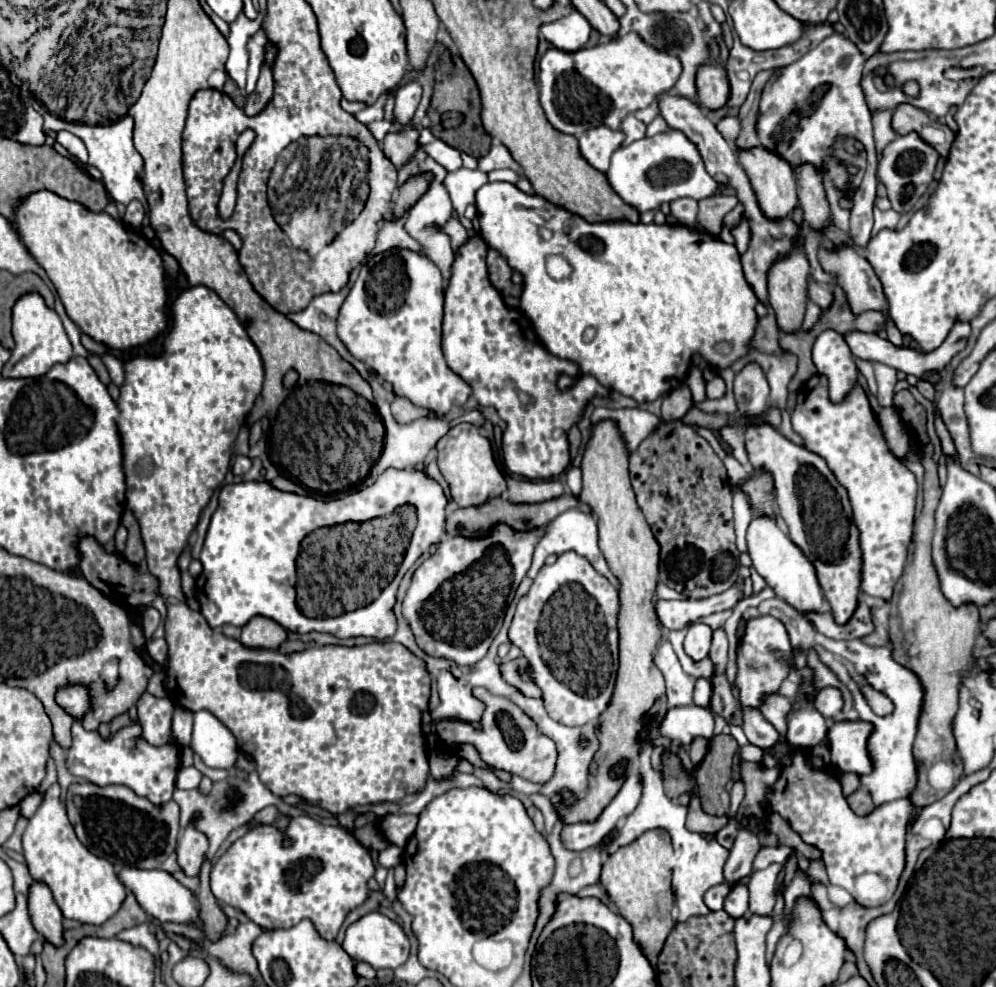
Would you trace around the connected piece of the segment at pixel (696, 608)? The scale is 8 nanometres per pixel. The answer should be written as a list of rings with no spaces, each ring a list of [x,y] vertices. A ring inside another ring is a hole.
[[[736,584],[722,594],[714,594],[708,598],[657,600],[655,610],[663,628],[682,630],[684,626],[700,620],[702,616],[734,608],[740,598],[742,598],[742,588],[740,584]]]

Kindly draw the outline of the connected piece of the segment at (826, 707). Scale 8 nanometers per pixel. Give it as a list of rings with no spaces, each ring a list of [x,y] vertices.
[[[822,688],[816,696],[816,708],[818,712],[826,718],[826,720],[832,720],[844,706],[844,698],[842,698],[842,692],[838,688]]]

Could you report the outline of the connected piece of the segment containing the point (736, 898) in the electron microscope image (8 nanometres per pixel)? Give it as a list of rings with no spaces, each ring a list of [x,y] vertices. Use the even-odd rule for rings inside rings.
[[[744,884],[734,886],[724,900],[724,910],[736,920],[748,912],[748,888]]]

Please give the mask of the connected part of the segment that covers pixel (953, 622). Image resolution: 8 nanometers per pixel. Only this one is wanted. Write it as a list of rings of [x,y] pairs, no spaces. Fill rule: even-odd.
[[[922,424],[922,432],[912,436],[916,444],[922,450],[922,466],[926,470],[924,474],[924,508],[920,518],[916,520],[914,526],[914,558],[912,562],[904,568],[904,574],[900,576],[894,596],[890,600],[890,640],[894,646],[894,658],[916,672],[924,684],[924,710],[920,716],[920,726],[914,742],[914,758],[918,762],[918,788],[912,792],[912,802],[922,808],[928,806],[944,796],[942,790],[934,790],[926,776],[932,764],[946,760],[954,762],[956,754],[956,742],[952,736],[952,720],[958,708],[958,686],[962,678],[970,672],[970,662],[972,662],[972,646],[974,646],[974,636],[976,628],[980,626],[980,614],[976,604],[962,604],[962,606],[952,606],[938,582],[936,568],[932,564],[930,556],[930,542],[934,534],[934,512],[938,506],[938,500],[942,496],[942,488],[938,482],[938,466],[932,460],[934,456],[934,446],[926,434],[926,428]]]

